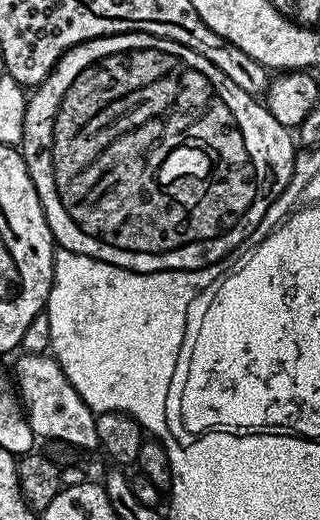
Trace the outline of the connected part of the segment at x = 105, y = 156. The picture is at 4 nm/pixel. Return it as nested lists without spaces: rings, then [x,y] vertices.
[[[109,34],[106,38],[90,38],[87,42],[81,42],[78,46],[73,46],[68,53],[58,61],[50,70],[50,75],[40,83],[39,86],[27,97],[26,111],[24,112],[24,128],[22,129],[22,140],[20,143],[20,153],[22,159],[26,161],[26,167],[30,173],[32,184],[42,201],[42,207],[46,213],[46,219],[50,225],[50,231],[54,234],[54,241],[63,250],[71,250],[77,254],[83,254],[89,258],[95,258],[101,262],[107,262],[113,266],[119,266],[121,270],[132,270],[136,274],[155,274],[161,270],[195,270],[196,268],[216,265],[223,261],[225,254],[233,252],[237,246],[241,247],[245,243],[248,235],[260,224],[260,220],[268,212],[268,208],[284,192],[284,188],[289,183],[293,174],[294,159],[296,155],[296,138],[291,127],[280,124],[272,112],[255,95],[244,92],[220,68],[216,68],[204,56],[192,52],[184,44],[176,44],[167,38],[157,38],[151,34]]]

